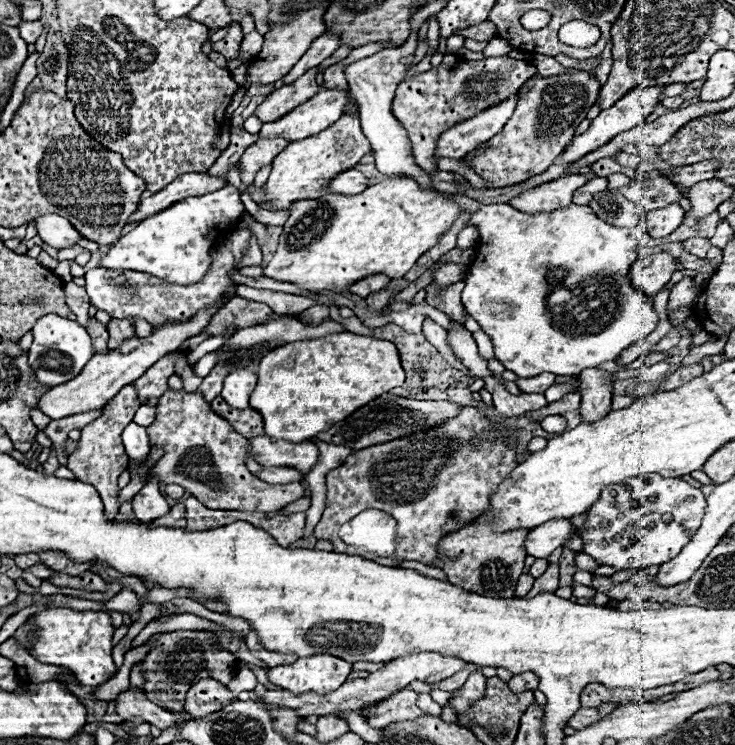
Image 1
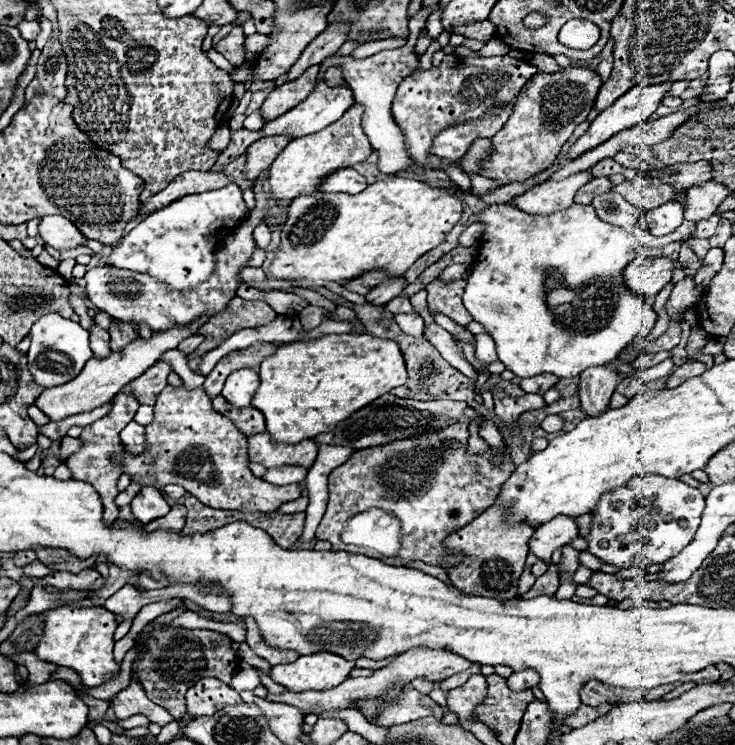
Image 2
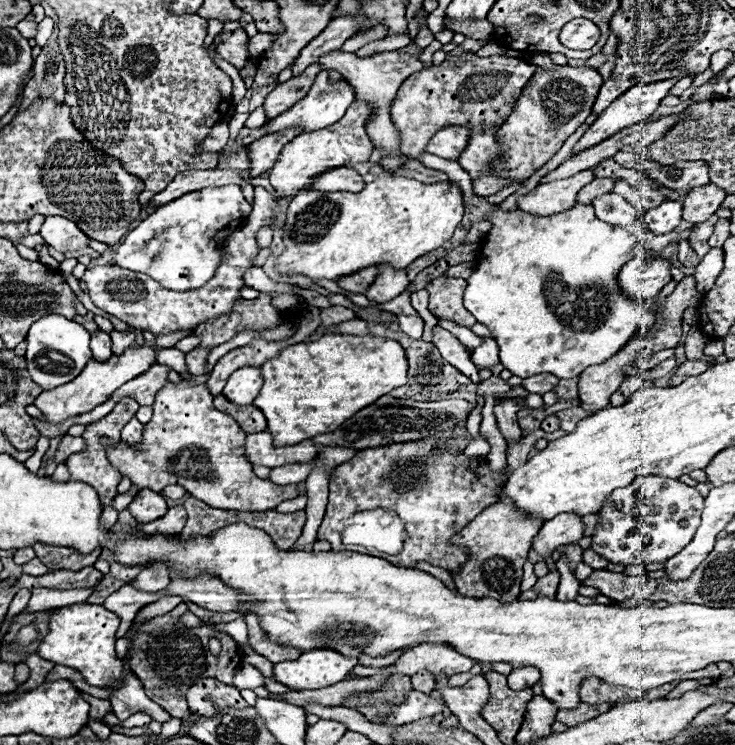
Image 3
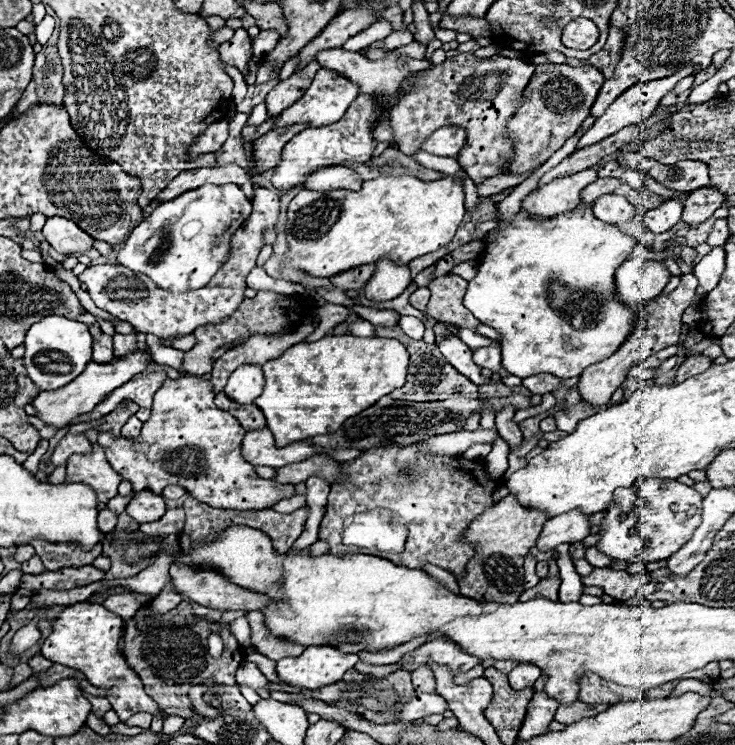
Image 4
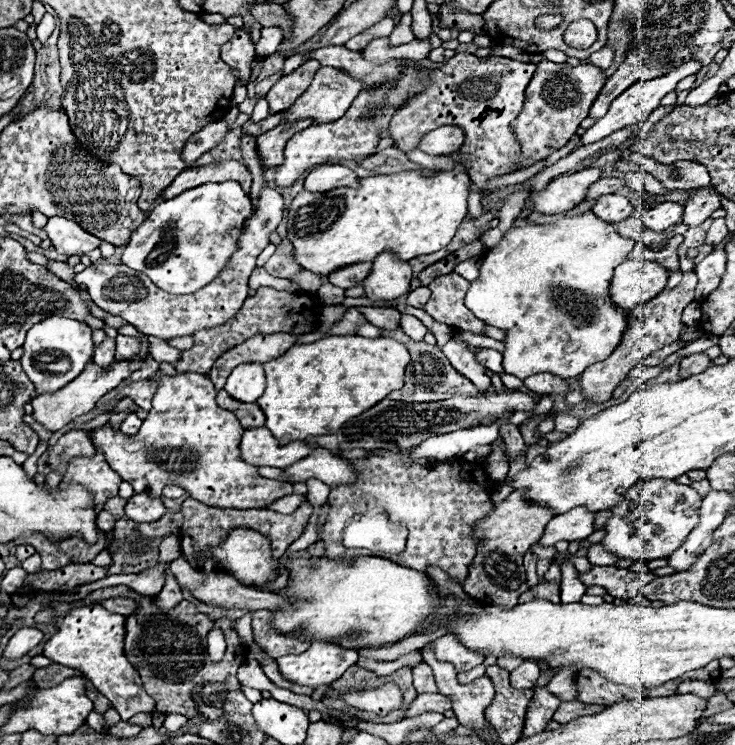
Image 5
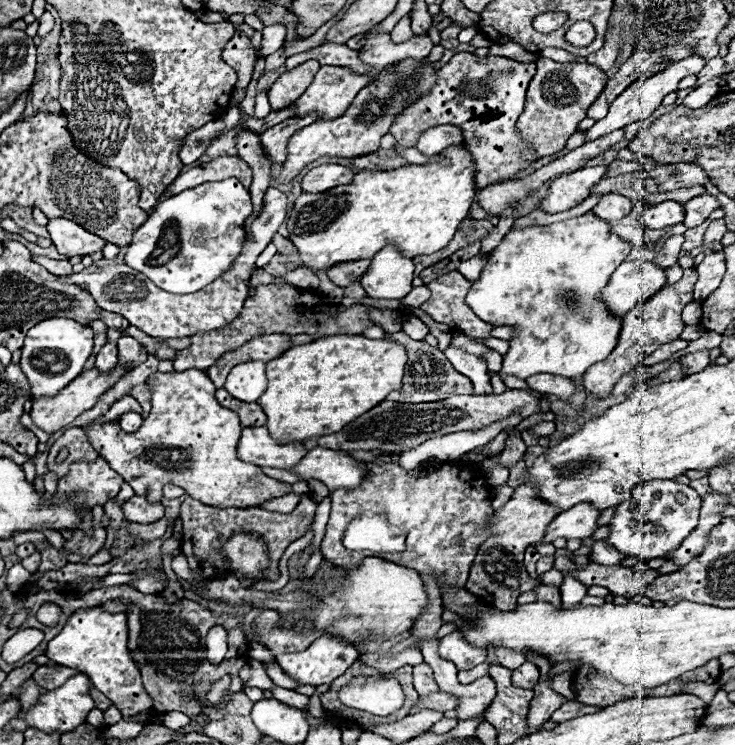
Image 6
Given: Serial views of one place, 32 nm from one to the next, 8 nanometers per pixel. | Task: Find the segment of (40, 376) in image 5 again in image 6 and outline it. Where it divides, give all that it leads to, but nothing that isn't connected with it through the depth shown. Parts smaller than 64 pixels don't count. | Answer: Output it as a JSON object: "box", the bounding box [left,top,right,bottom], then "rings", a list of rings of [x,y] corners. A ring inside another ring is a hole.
{"box":[20,318,94,400],"rings":[[[48,318],[28,330],[22,346],[20,368],[24,370],[24,374],[32,384],[34,400],[42,396],[58,394],[64,386],[68,386],[76,376],[82,374],[82,368],[94,348],[92,338],[94,332],[90,326],[78,324],[68,318]]]}

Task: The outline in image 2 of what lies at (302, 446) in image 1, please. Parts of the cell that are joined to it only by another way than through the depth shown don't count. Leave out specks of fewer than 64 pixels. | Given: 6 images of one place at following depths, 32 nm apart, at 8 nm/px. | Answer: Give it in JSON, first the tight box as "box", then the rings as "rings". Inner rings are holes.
{"box":[248,434,318,468],"rings":[[[256,434],[248,438],[248,456],[266,468],[276,466],[302,466],[310,468],[316,462],[318,446],[314,440],[300,444],[278,444],[268,434]]]}

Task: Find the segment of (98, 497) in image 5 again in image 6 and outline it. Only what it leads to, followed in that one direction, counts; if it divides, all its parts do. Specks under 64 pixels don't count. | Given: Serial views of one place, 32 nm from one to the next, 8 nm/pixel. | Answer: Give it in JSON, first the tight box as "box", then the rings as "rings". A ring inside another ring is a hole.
{"box":[60,456,122,508],"rings":[[[98,456],[94,462],[72,462],[70,472],[60,478],[60,496],[72,490],[82,490],[88,496],[88,508],[104,504],[120,492],[122,478],[108,466],[108,462]]]}

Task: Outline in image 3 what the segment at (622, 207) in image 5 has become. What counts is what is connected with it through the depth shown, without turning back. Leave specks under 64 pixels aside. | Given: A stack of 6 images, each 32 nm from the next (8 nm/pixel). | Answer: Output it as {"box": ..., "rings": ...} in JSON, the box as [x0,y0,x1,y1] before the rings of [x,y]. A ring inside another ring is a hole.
{"box":[592,192,638,226],"rings":[[[610,192],[610,194],[604,194],[604,196],[598,196],[594,202],[592,202],[594,210],[596,210],[596,216],[608,224],[614,224],[614,226],[628,226],[632,222],[636,222],[638,218],[638,208],[632,206],[628,200],[624,200],[622,196]]]}

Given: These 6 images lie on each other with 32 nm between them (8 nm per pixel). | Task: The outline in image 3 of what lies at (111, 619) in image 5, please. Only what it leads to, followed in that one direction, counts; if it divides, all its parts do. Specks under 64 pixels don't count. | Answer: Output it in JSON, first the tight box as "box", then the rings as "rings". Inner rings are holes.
{"box":[38,604,170,724],"rings":[[[72,604],[72,606],[58,608],[50,614],[48,634],[40,642],[38,656],[54,664],[62,664],[78,670],[90,686],[112,684],[124,674],[122,660],[118,660],[114,654],[114,644],[116,644],[114,636],[116,636],[118,624],[120,624],[120,618],[108,612],[104,606]],[[130,672],[128,678],[126,678],[126,684],[112,692],[110,696],[110,702],[112,702],[112,712],[120,718],[120,720],[126,720],[130,718],[132,714],[136,712],[144,712],[148,714],[152,720],[164,724],[170,720],[170,714],[164,712],[156,702],[152,702],[146,694],[144,694],[144,686],[142,682]]]}

